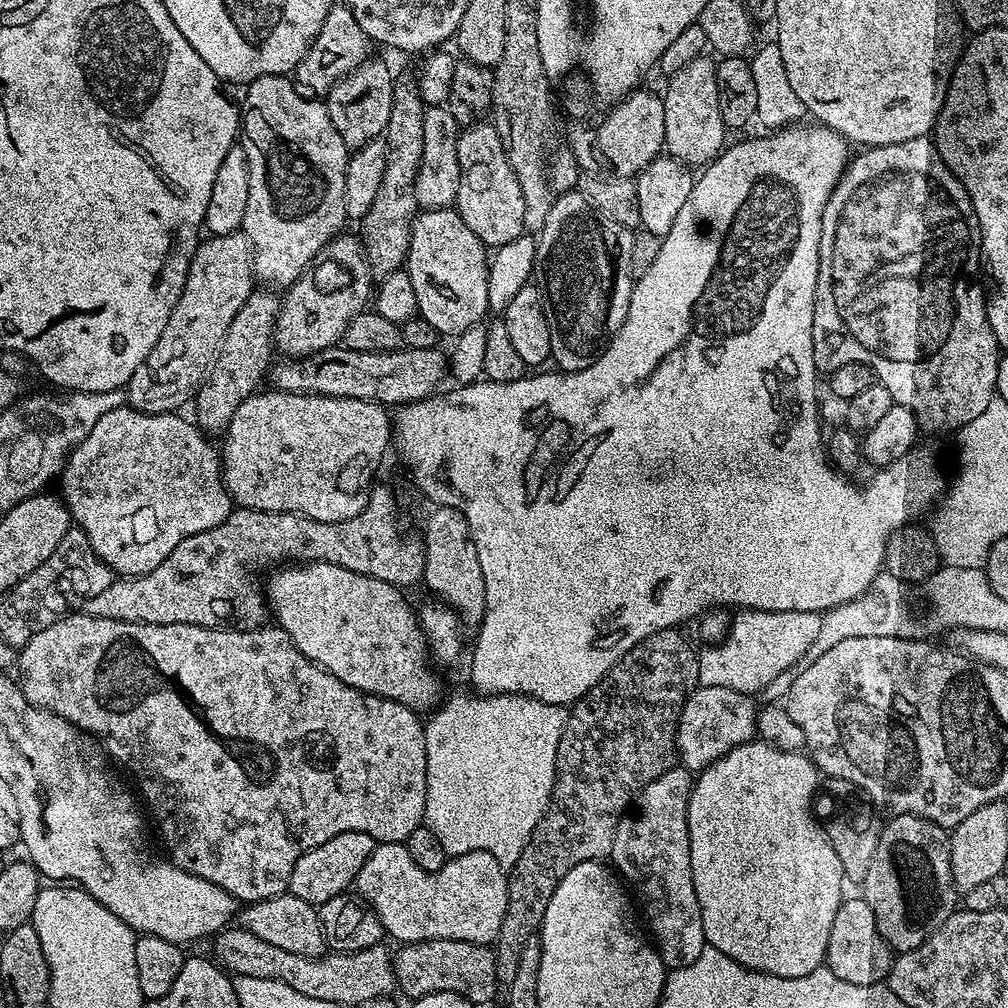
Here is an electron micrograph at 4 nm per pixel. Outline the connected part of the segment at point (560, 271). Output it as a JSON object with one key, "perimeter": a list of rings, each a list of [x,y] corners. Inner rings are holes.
{"perimeter":[[[579,190],[561,192],[553,199],[544,224],[538,229],[534,280],[544,293],[544,308],[550,322],[550,350],[560,371],[586,370],[608,349],[608,343],[622,330],[628,317],[634,277],[630,266],[630,246],[634,232],[601,219],[582,198]]]}

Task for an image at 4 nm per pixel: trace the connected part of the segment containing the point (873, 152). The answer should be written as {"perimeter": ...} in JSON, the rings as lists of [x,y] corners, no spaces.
{"perimeter":[[[928,136],[922,138],[910,138],[910,142],[898,142],[890,146],[882,146],[881,148],[869,148],[861,151],[861,156],[853,155],[849,159],[848,167],[845,168],[843,174],[840,175],[840,181],[836,184],[836,189],[830,194],[830,198],[826,202],[826,210],[822,210],[822,242],[818,250],[818,290],[814,294],[814,330],[812,337],[814,338],[814,366],[817,373],[831,374],[834,370],[838,370],[838,366],[849,364],[850,362],[858,362],[866,365],[872,372],[873,377],[886,390],[890,390],[893,401],[902,406],[906,406],[916,415],[916,423],[921,429],[924,428],[928,432],[951,432],[955,433],[962,429],[968,422],[974,421],[978,414],[982,414],[986,406],[990,405],[993,397],[996,396],[996,379],[998,378],[998,362],[1000,361],[1002,352],[998,347],[994,334],[990,330],[990,322],[988,321],[988,310],[986,307],[986,295],[984,296],[984,288],[976,281],[976,275],[979,274],[980,268],[982,272],[982,257],[980,255],[980,227],[978,226],[978,218],[972,209],[972,203],[968,197],[968,191],[964,189],[964,182],[960,177],[955,176],[948,167],[939,152],[936,151],[933,141]]]}

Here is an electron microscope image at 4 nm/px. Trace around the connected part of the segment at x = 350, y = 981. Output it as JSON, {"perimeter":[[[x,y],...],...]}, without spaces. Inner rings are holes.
{"perimeter":[[[229,926],[223,932],[217,932],[214,943],[215,959],[229,973],[286,982],[290,990],[298,990],[298,994],[306,994],[306,998],[322,998],[322,1002],[334,1002],[338,1006],[366,1006],[372,1000],[387,997],[391,993],[388,991],[396,988],[394,956],[384,949],[383,943],[361,952],[338,952],[306,958],[302,954],[290,954],[290,950],[281,950],[279,946],[257,938],[255,934],[250,934],[250,930],[239,926]]]}

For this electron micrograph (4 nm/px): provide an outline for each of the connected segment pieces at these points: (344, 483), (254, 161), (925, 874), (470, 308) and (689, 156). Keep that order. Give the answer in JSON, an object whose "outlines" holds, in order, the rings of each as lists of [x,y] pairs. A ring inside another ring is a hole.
{"outlines":[[[[257,390],[250,398],[246,398],[234,410],[234,418],[230,418],[230,426],[222,443],[222,475],[224,485],[232,495],[233,501],[241,508],[253,508],[254,510],[266,510],[267,512],[298,512],[302,516],[309,516],[311,520],[333,524],[354,518],[362,514],[362,510],[368,501],[368,493],[374,487],[377,479],[376,467],[384,456],[384,451],[390,448],[390,441],[394,436],[394,428],[390,423],[390,412],[383,404],[377,404],[375,400],[359,400],[358,398],[338,398],[337,396],[303,396],[302,394],[290,394],[275,390]]],[[[259,76],[247,85],[242,104],[242,146],[250,166],[250,198],[242,229],[252,244],[252,271],[261,285],[287,289],[334,237],[345,231],[346,170],[350,150],[330,122],[327,103],[309,98],[288,76]]],[[[892,816],[889,821],[875,837],[878,850],[874,850],[874,859],[866,873],[862,898],[870,910],[874,910],[874,922],[878,922],[878,930],[884,941],[901,953],[922,946],[922,942],[926,942],[926,938],[930,938],[930,934],[934,934],[934,930],[938,930],[938,926],[942,926],[942,922],[946,922],[946,918],[957,911],[958,893],[950,868],[949,833],[920,816]]],[[[455,207],[429,208],[421,211],[416,221],[412,223],[406,265],[410,283],[414,286],[414,294],[418,294],[418,314],[423,320],[430,322],[434,330],[450,338],[456,338],[471,327],[479,325],[484,320],[483,316],[489,315],[487,298],[489,263],[490,256],[486,251],[486,245],[477,238],[474,230],[470,230],[470,226],[466,226],[466,222],[462,222]]],[[[703,55],[694,58],[694,62],[686,62],[686,66],[667,81],[668,89],[662,92],[666,114],[664,148],[667,155],[689,166],[711,164],[726,147],[722,110],[718,110],[717,61],[708,59],[707,55]]]]}

